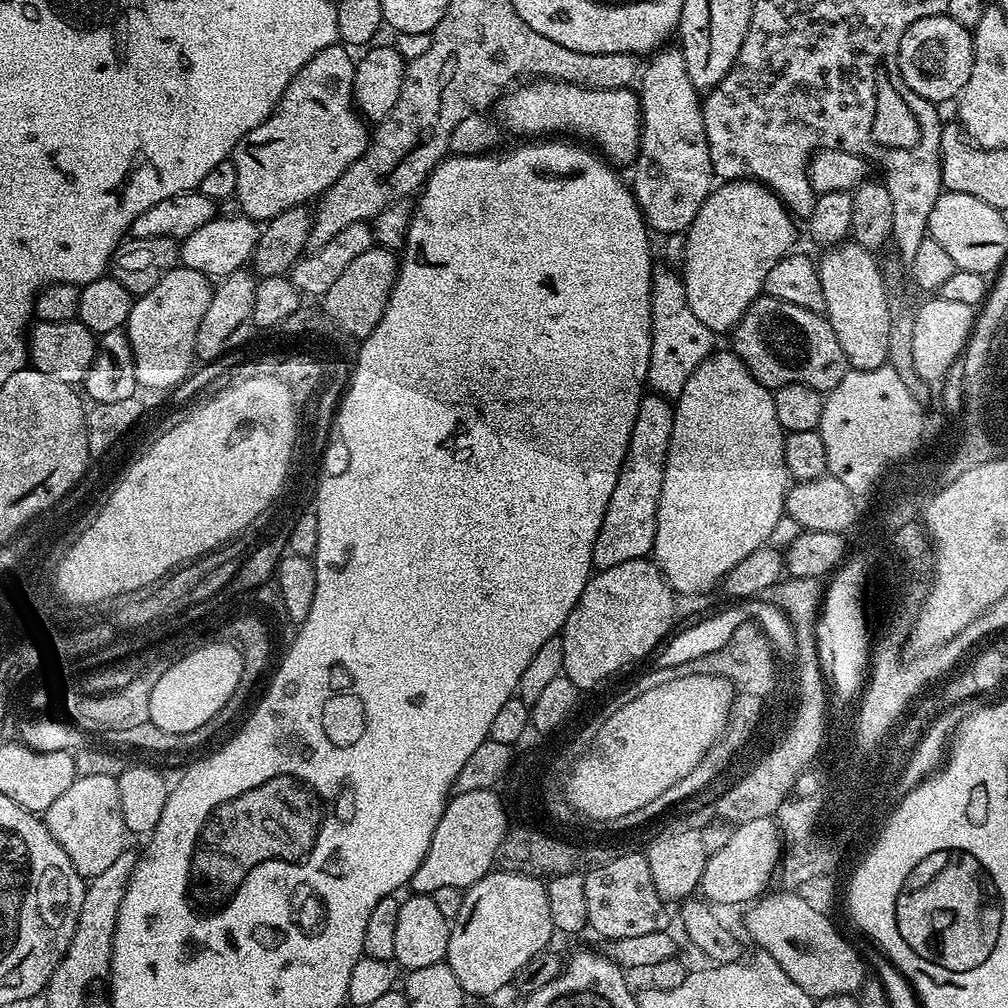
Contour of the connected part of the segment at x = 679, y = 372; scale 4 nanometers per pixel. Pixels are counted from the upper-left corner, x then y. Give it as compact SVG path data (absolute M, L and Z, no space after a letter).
M657 269L652 276L651 288L651 352L647 383L651 391L668 400L679 397L687 379L711 355L714 340L712 331L690 310L681 277Z

